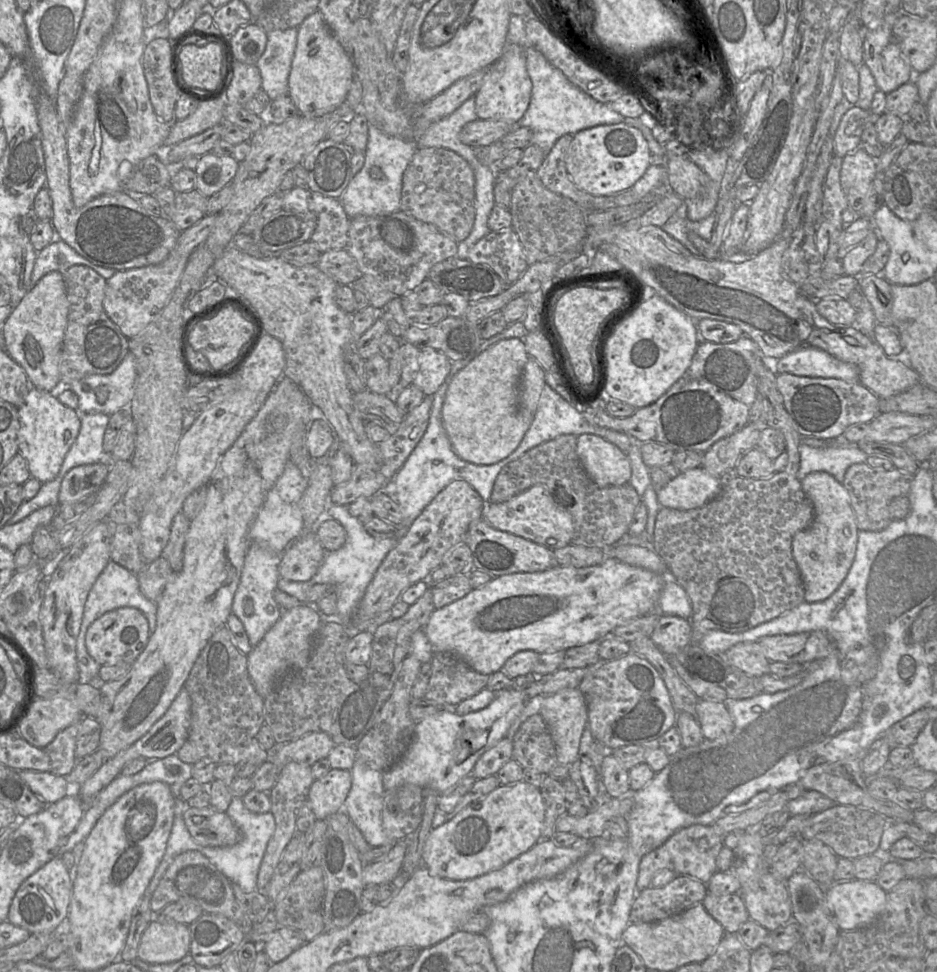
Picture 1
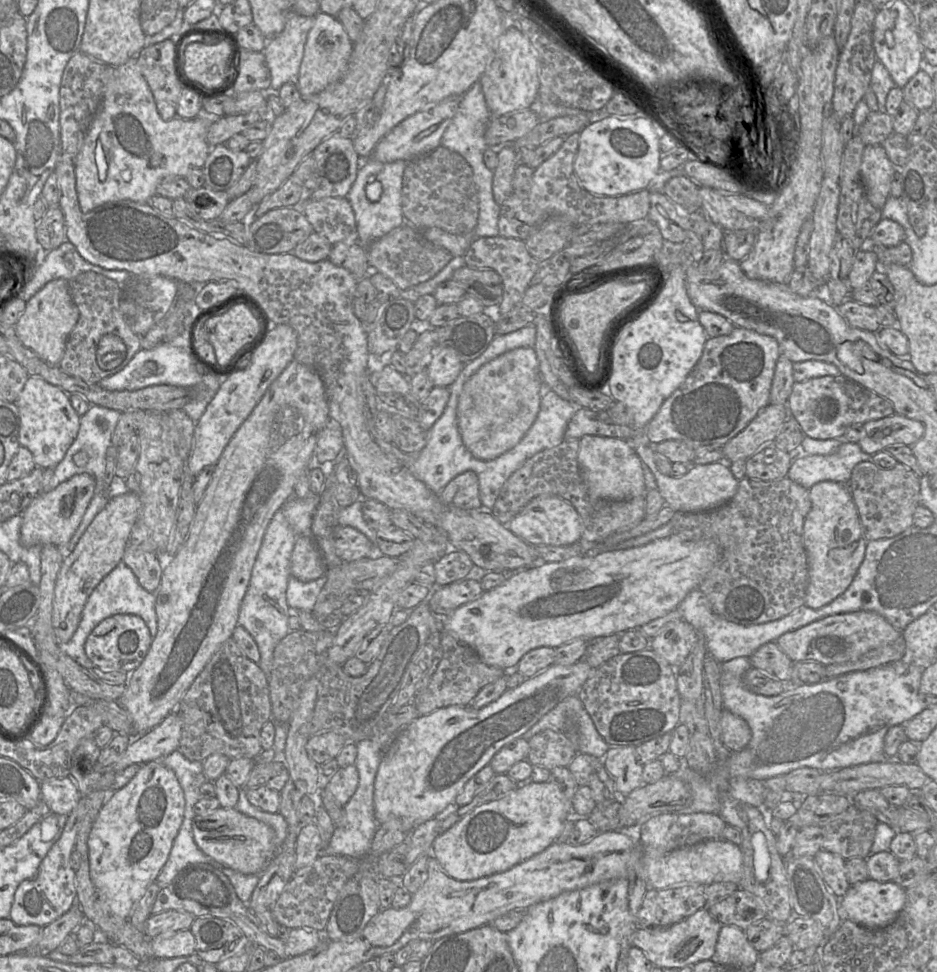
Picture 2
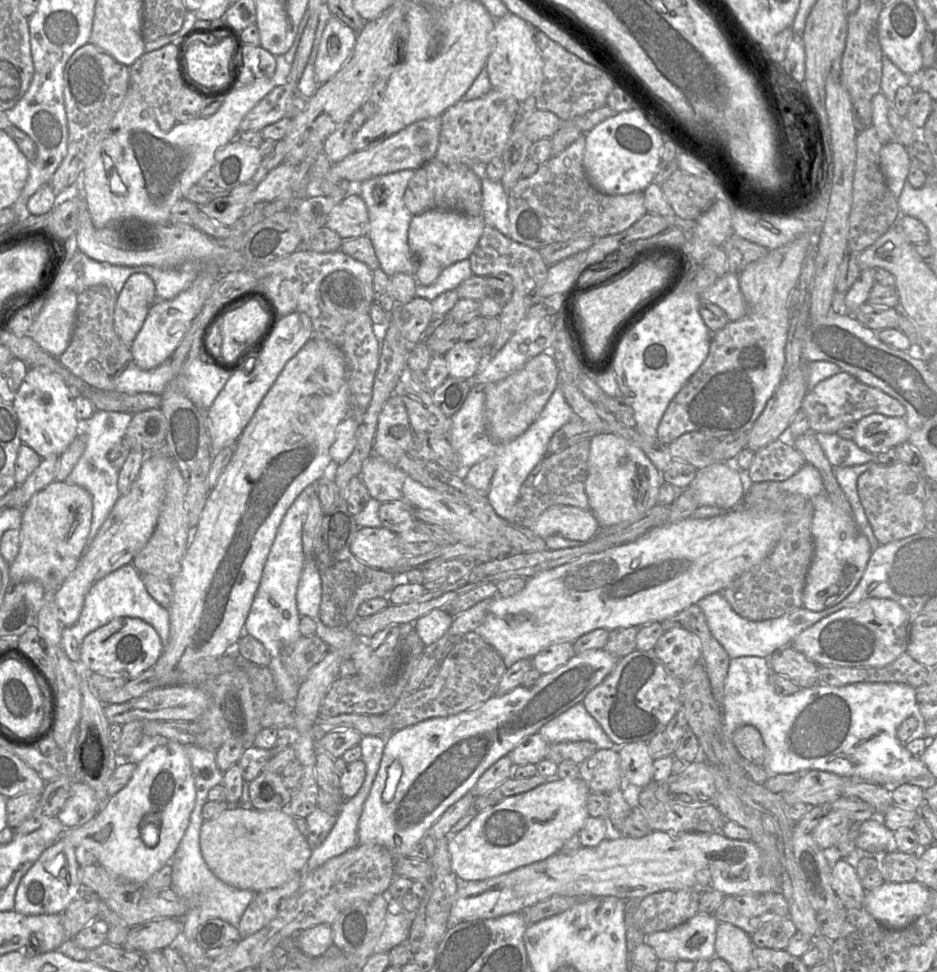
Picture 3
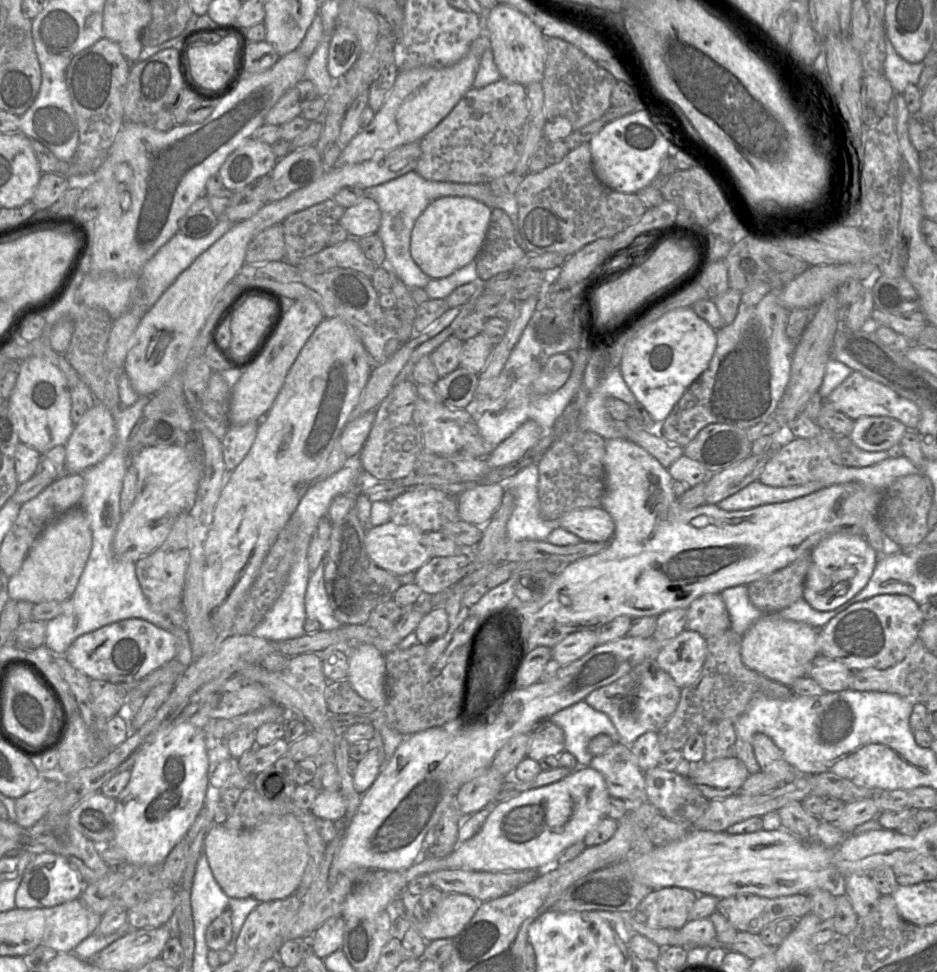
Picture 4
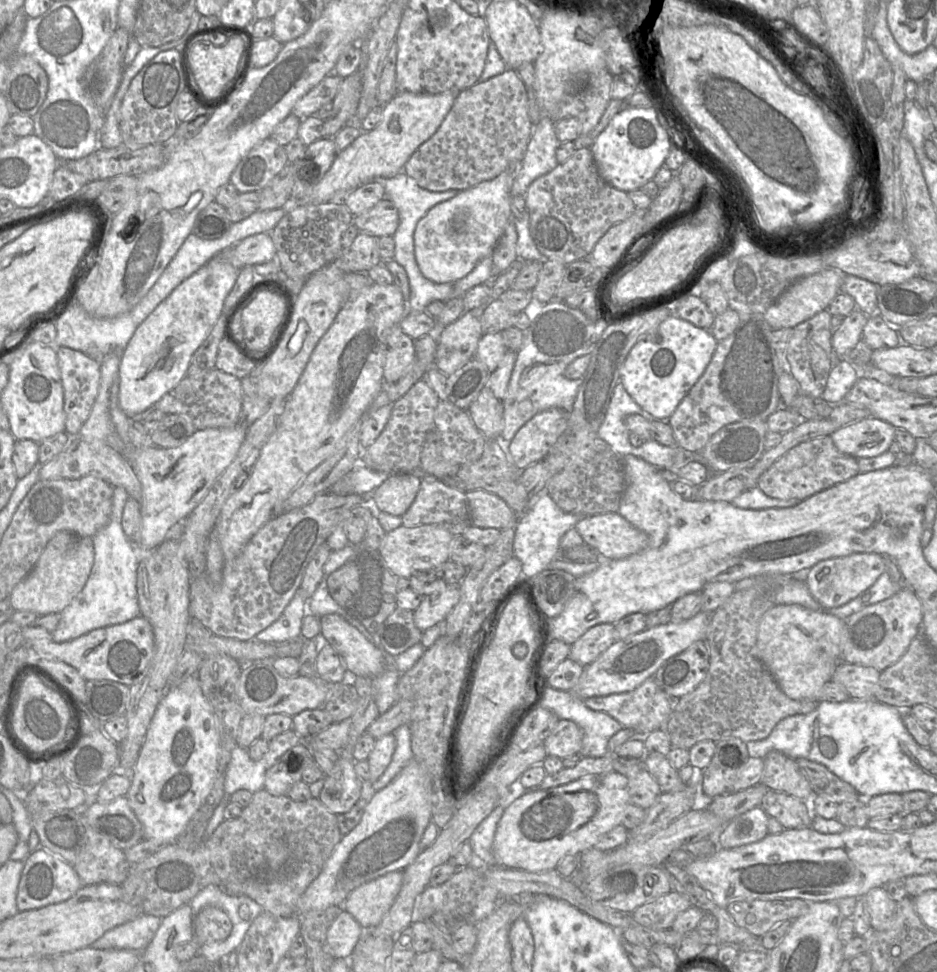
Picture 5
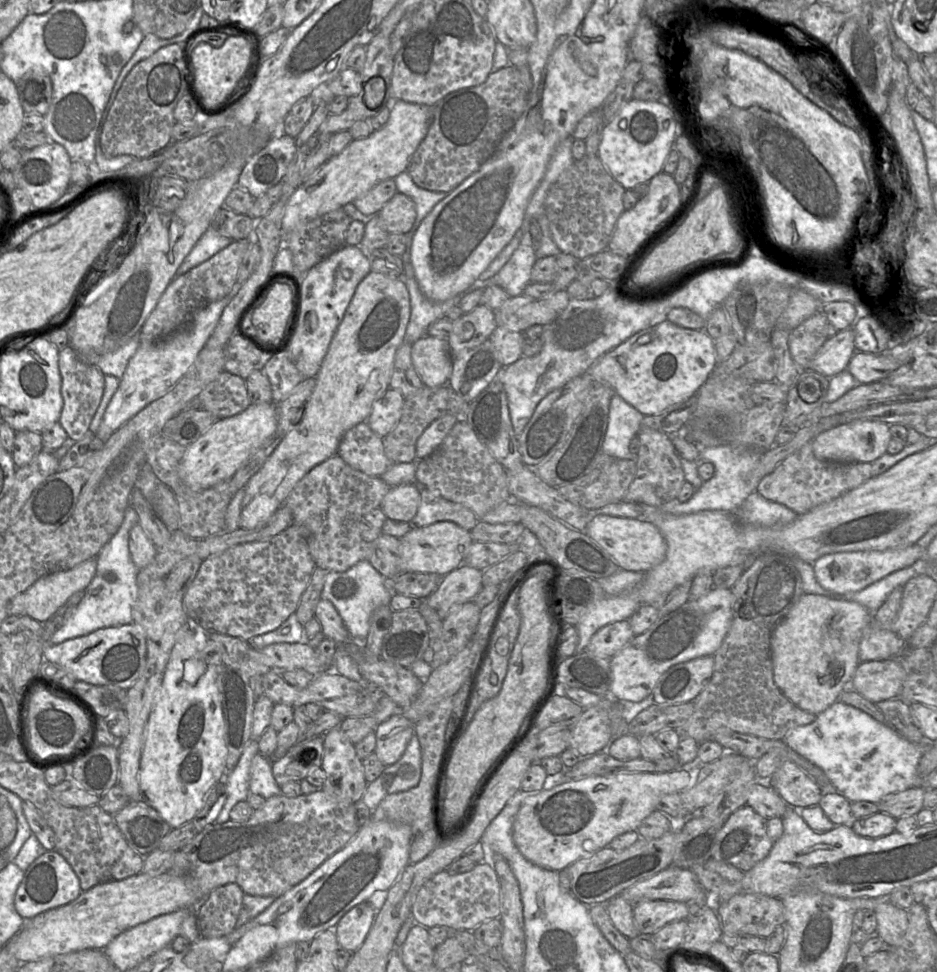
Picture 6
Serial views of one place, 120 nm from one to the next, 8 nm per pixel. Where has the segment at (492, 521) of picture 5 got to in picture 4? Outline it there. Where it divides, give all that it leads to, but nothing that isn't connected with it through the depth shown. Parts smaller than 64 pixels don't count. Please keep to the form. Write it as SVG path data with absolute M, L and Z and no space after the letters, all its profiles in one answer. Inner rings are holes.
M499 483L479 485L457 496L459 519L483 527L498 510L504 496Z

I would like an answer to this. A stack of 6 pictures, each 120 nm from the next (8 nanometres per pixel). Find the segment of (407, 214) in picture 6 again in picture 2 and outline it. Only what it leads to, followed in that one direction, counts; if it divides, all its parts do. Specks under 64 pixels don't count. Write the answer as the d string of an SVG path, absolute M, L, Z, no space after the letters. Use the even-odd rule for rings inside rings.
M308 197L303 199L299 208L313 231L327 238L332 245L339 242L358 242L354 211L346 197L326 197L320 200Z

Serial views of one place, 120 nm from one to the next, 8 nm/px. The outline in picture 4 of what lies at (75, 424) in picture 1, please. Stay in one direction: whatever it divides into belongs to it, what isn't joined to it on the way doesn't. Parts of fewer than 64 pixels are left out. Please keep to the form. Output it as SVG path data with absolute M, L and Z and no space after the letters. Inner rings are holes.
M31 357L21 362L15 386L6 403L21 443L40 454L56 446L65 446L75 426L70 416L71 396L65 377L50 361Z

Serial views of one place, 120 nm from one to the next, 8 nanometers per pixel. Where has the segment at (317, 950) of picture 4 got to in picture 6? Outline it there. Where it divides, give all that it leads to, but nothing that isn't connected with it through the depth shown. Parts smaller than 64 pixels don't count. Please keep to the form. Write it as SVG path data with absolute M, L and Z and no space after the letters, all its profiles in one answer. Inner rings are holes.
M367 901L343 915L334 928L340 948L352 953L356 951L363 944L376 913L376 901Z

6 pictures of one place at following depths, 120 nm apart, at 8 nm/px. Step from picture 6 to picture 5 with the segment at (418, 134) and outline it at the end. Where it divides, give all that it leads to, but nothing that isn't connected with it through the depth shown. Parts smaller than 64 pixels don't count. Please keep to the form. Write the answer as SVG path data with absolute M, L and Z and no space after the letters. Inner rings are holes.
M397 92L383 105L382 119L368 132L362 132L349 146L339 152L323 178L302 200L290 204L321 204L338 199L338 193L348 193L373 180L385 180L404 170L410 156L439 128L450 111L457 93L438 94Z

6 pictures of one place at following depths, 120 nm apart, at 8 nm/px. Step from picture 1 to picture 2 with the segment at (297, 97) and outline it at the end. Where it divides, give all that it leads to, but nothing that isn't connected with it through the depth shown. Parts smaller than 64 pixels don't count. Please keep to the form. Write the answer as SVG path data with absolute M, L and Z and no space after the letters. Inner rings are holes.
M319 11L309 30L301 61L296 86L301 96L313 96L337 81L345 72L354 43L350 40L341 22Z

